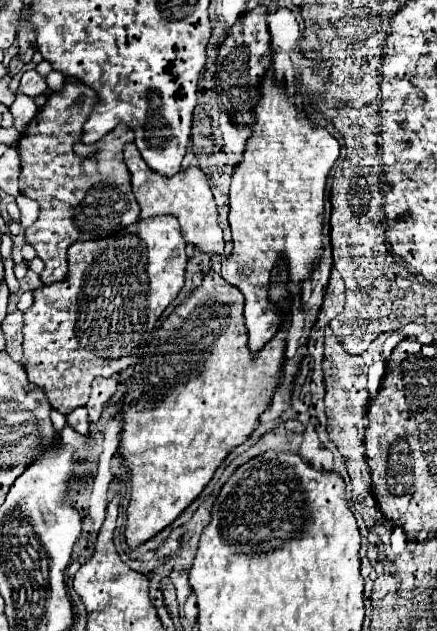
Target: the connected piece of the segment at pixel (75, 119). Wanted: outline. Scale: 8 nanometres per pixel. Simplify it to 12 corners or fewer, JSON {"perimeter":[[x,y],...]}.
{"perimeter":[[67,79],[19,139],[25,241],[65,279],[69,245],[139,219],[117,125],[73,153],[95,105]]}

